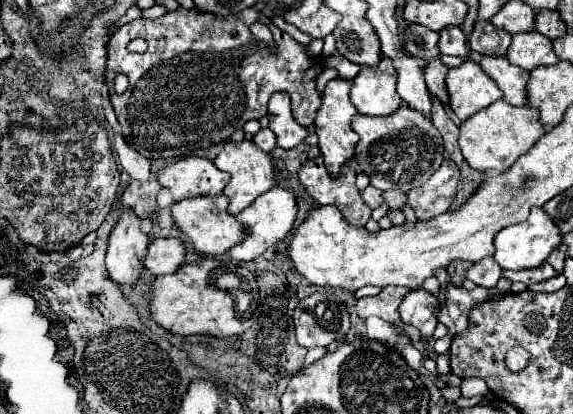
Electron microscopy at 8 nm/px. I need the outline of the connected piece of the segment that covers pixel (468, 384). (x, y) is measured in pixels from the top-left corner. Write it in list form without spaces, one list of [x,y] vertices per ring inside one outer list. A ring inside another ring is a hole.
[[[471,377],[471,379],[463,379],[461,383],[461,395],[463,397],[475,397],[475,395],[487,395],[489,387],[485,385],[483,379]]]

